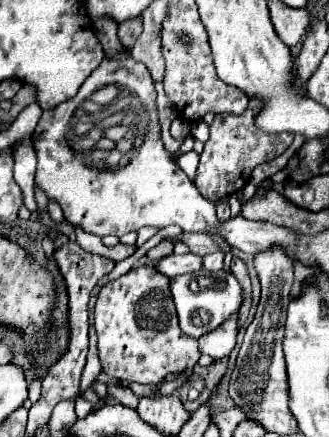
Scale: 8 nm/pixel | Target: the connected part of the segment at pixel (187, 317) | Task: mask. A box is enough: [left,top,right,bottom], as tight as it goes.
[170,271,242,339]

